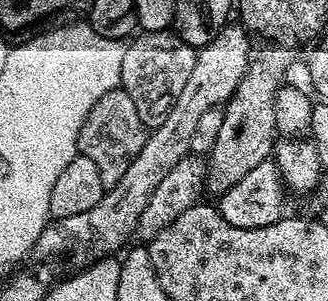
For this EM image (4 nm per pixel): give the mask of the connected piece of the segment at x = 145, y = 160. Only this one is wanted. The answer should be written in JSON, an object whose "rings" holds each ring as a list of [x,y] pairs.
{"rings":[[[228,24],[219,29],[217,36],[213,36],[209,44],[198,47],[193,72],[189,72],[189,80],[185,80],[181,96],[177,96],[173,108],[163,117],[161,125],[148,133],[145,148],[137,152],[137,160],[129,164],[125,176],[121,176],[121,180],[117,180],[117,184],[110,187],[103,198],[97,200],[93,208],[89,208],[89,212],[48,222],[34,249],[36,255],[43,257],[40,259],[51,260],[47,258],[59,258],[62,254],[68,254],[76,262],[76,267],[83,268],[101,258],[114,255],[118,246],[128,245],[127,237],[138,231],[141,212],[145,212],[145,204],[149,204],[149,196],[153,196],[157,184],[176,167],[178,161],[191,154],[193,131],[197,129],[202,114],[209,112],[209,108],[226,104],[241,84],[253,57],[250,41],[252,39],[242,25]]]}

